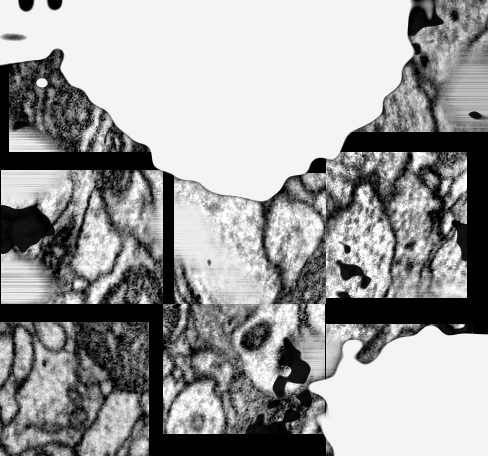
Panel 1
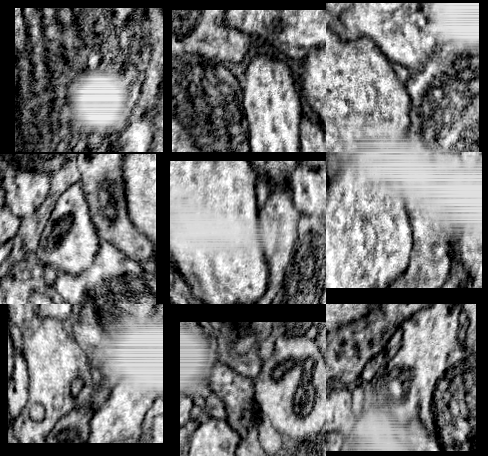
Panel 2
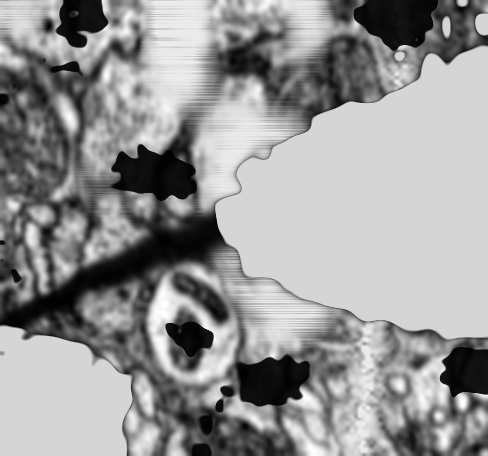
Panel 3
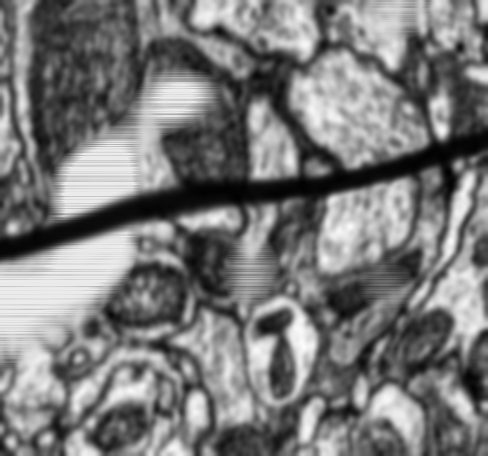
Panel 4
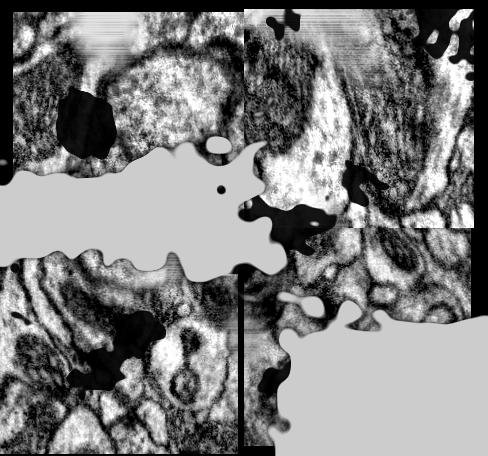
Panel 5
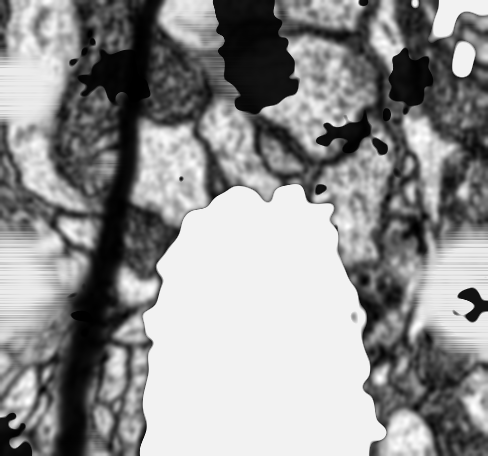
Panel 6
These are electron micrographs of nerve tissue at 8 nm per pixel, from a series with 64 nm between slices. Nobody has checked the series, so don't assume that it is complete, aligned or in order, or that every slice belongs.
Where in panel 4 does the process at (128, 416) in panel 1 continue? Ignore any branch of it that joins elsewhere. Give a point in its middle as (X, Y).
(116, 431)

